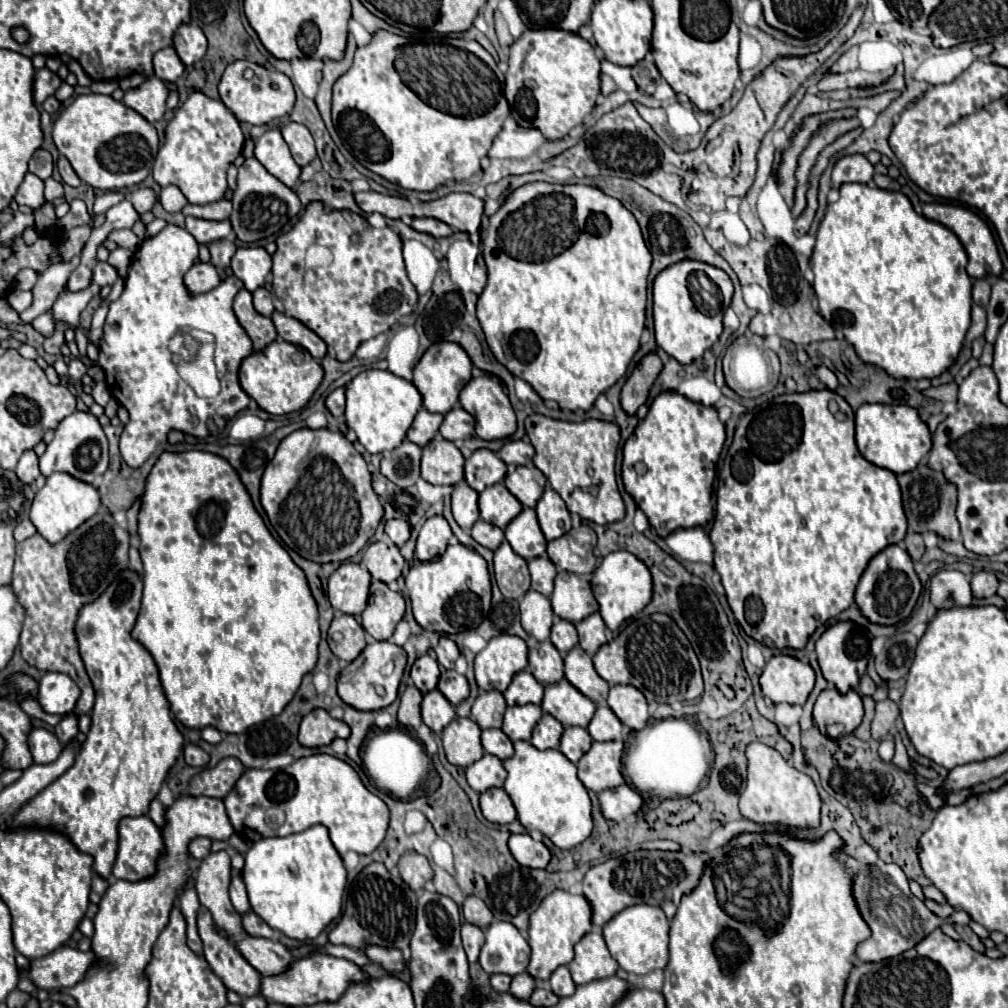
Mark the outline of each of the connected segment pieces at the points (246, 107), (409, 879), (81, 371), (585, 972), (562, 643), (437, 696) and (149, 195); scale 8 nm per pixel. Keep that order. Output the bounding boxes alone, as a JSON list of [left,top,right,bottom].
[[218,60,296,124],[398,852,434,892],[68,359,87,381],[568,932,618,984],[550,618,578,656],[422,690,454,734],[130,188,156,214]]

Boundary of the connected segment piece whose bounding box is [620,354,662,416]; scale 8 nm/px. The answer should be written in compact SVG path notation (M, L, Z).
M648 354L636 366L632 376L626 380L622 394L620 394L620 404L628 416L634 416L636 410L648 400L648 392L650 392L654 380L658 378L660 370L662 370L662 362L660 362L658 354Z

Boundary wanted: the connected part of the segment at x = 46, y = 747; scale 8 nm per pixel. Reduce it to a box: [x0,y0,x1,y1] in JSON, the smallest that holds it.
[28,728,62,764]

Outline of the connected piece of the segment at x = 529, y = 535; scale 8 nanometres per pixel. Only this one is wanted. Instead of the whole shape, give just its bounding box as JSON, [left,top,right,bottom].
[504,508,546,560]

